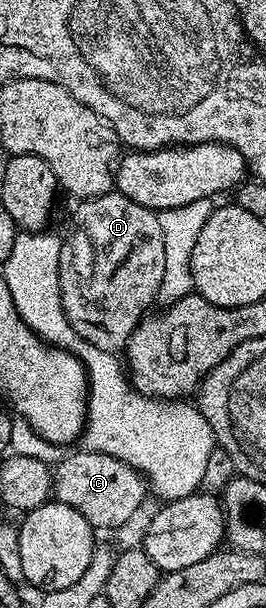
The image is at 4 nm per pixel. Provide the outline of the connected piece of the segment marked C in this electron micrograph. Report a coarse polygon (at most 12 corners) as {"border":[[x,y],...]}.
{"border":[[111,455],[52,466],[52,496],[94,530],[141,509],[147,481]]}

